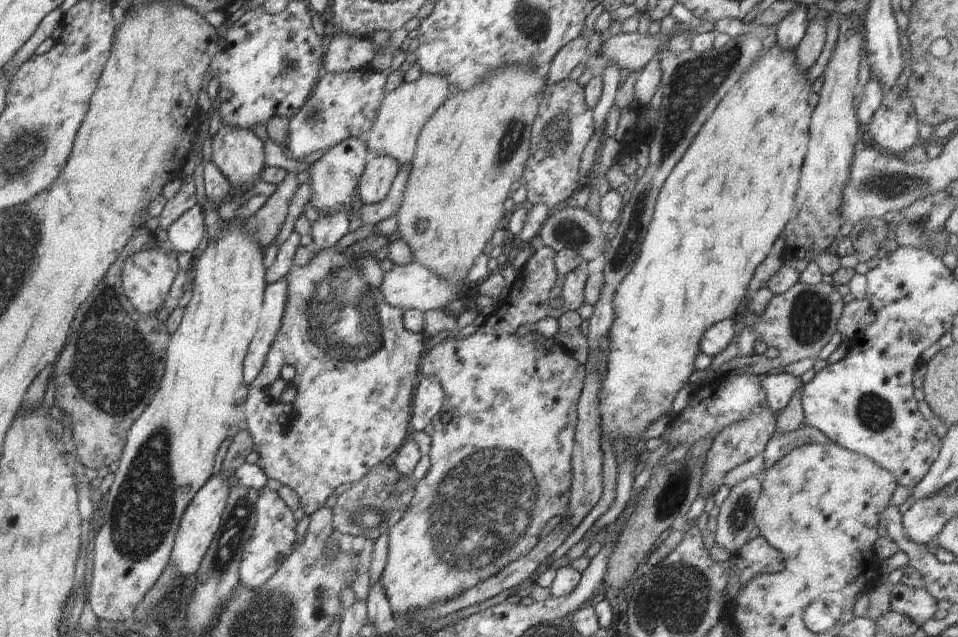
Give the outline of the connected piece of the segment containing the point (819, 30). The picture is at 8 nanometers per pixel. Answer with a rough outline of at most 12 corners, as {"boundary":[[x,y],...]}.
{"boundary":[[815,17],[793,50],[798,70],[808,71],[826,40],[826,22]]}

